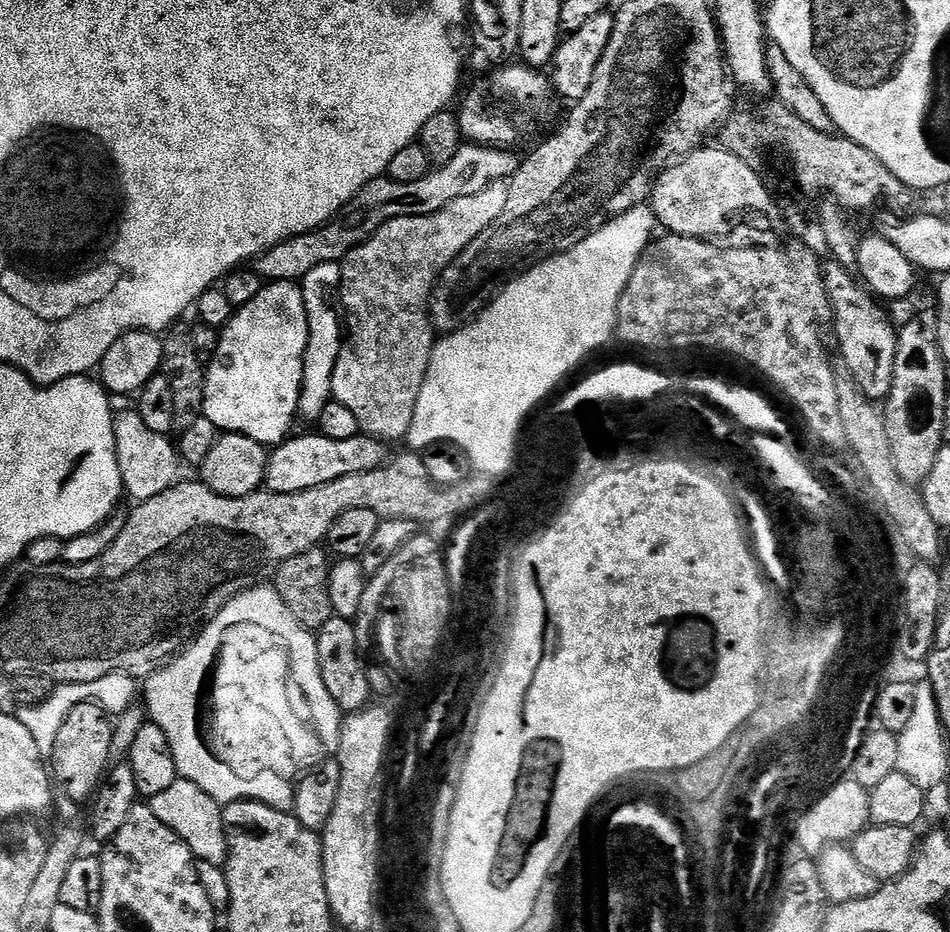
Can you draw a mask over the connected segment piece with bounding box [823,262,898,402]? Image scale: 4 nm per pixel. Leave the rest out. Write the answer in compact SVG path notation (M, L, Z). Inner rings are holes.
M828 262L823 265L824 285L826 294L832 305L831 323L836 324L836 344L840 347L840 356L848 366L847 372L851 379L856 381L873 402L883 402L890 394L890 386L894 382L894 358L896 357L896 337L898 335L897 325L888 321L888 316L883 312L881 301L849 269L843 268L841 264Z

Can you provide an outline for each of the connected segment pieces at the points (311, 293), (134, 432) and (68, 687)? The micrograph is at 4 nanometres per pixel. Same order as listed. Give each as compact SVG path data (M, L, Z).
M323 264L314 266L310 274L302 282L304 301L306 302L306 318L308 319L308 341L304 355L304 381L300 391L299 415L312 422L319 421L322 410L326 410L328 401L332 399L332 379L334 366L340 353L346 348L346 332L342 327L342 316L332 309L334 293L340 287L340 264Z
M132 410L132 412L124 412L115 417L114 420L114 442L116 443L116 457L118 458L118 470L122 474L122 482L124 483L124 491L130 497L133 496L133 501L139 502L142 500L149 500L150 498L158 498L158 494L162 494L166 490L170 490L172 487L178 483L181 479L180 468L182 469L182 461L180 459L180 453L178 451L177 445L175 443L171 444L171 439L168 436L163 436L162 434L154 434L154 430L150 430L150 426L146 426L146 422L142 422L139 411Z
M115 672L106 674L106 678L98 678L98 682L82 682L81 684L61 684L53 687L52 696L46 702L38 706L20 708L18 715L22 726L34 734L34 742L38 744L40 755L48 758L52 754L52 742L54 733L66 722L66 714L74 710L74 706L79 704L96 704L108 713L109 717L115 718L124 713L129 706L137 703L138 700L138 680L137 677L125 672Z

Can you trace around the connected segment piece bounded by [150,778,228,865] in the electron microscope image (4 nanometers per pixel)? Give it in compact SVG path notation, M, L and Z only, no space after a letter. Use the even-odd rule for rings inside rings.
M177 778L174 786L162 790L162 794L154 794L150 798L152 813L157 816L158 822L162 822L186 846L190 846L193 857L199 862L210 862L211 864L223 865L228 858L228 847L226 846L226 834L222 822L222 805L202 786L194 786L194 782Z

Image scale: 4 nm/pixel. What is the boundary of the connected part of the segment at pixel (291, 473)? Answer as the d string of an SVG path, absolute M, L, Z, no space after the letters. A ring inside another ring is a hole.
M319 434L296 436L275 445L269 451L264 488L274 494L294 494L298 490L314 490L314 486L326 486L338 478L350 474L362 474L366 470L376 470L390 459L389 445L383 440L363 434L345 440L326 438Z

